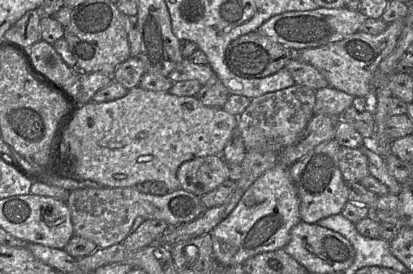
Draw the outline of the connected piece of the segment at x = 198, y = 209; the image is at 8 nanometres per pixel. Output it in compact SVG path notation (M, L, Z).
M86 187L70 191L67 205L75 234L94 242L98 248L123 243L138 216L145 220L164 220L174 227L196 219L206 209L199 196L182 188L165 195L153 195L140 192L136 187Z

